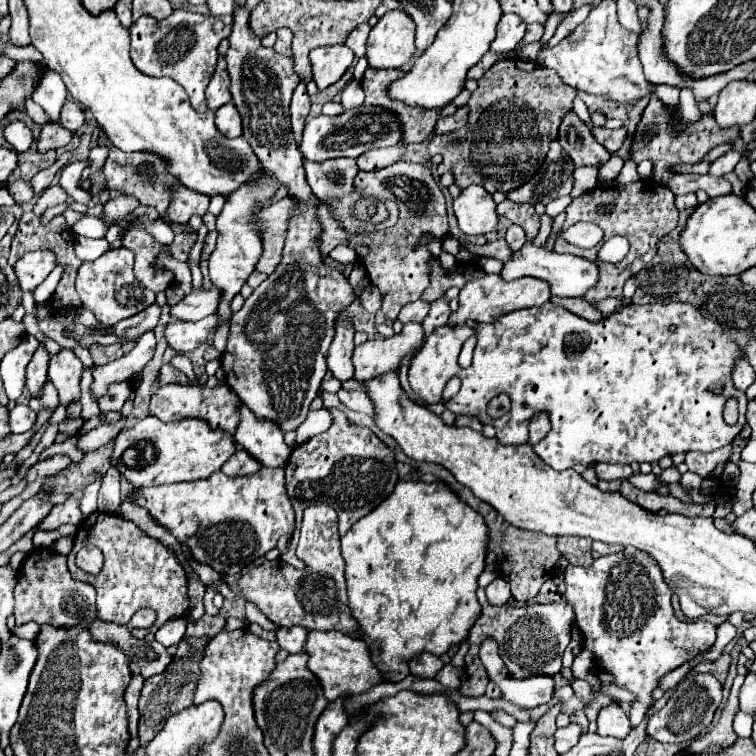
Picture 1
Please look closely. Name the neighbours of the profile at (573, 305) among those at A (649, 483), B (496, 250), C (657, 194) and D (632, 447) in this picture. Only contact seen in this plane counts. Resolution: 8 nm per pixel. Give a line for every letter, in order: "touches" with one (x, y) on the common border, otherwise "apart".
A: apart
B: apart
C: touches (588, 302)
D: touches (575, 313)

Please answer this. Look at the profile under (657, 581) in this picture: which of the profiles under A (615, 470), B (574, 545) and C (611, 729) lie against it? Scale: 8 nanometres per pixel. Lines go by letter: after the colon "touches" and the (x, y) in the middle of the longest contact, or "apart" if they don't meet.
A: apart
B: touches (581, 565)
C: touches (630, 720)

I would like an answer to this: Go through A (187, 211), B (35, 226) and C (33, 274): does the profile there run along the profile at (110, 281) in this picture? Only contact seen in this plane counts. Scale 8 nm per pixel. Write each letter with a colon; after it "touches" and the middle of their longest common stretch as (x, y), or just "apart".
A: apart
B: touches (75, 278)
C: apart

